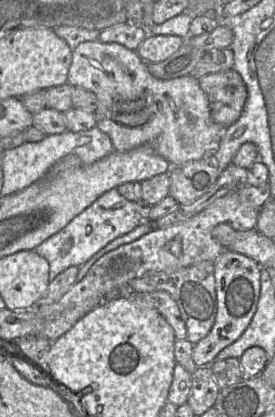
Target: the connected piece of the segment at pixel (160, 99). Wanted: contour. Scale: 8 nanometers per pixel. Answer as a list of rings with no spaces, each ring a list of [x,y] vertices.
[[[98,40],[80,43],[72,50],[67,83],[90,90],[96,95],[96,126],[110,137],[116,152],[127,152],[147,145],[165,158],[171,166],[179,166],[209,154],[214,155],[225,129],[213,121],[209,100],[198,79],[190,75],[170,80],[158,79],[149,72],[147,63],[136,51],[118,43],[102,43]]]

